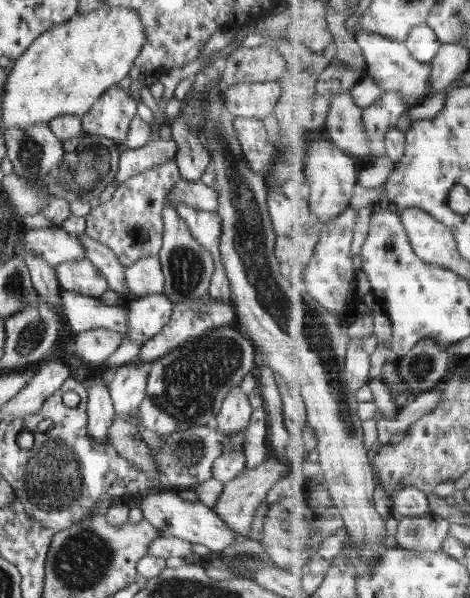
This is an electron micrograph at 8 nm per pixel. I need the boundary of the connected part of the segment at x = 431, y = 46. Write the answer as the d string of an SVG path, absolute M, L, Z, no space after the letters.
M429 23L416 26L410 34L407 44L413 56L425 63L434 63L444 46L438 32Z

